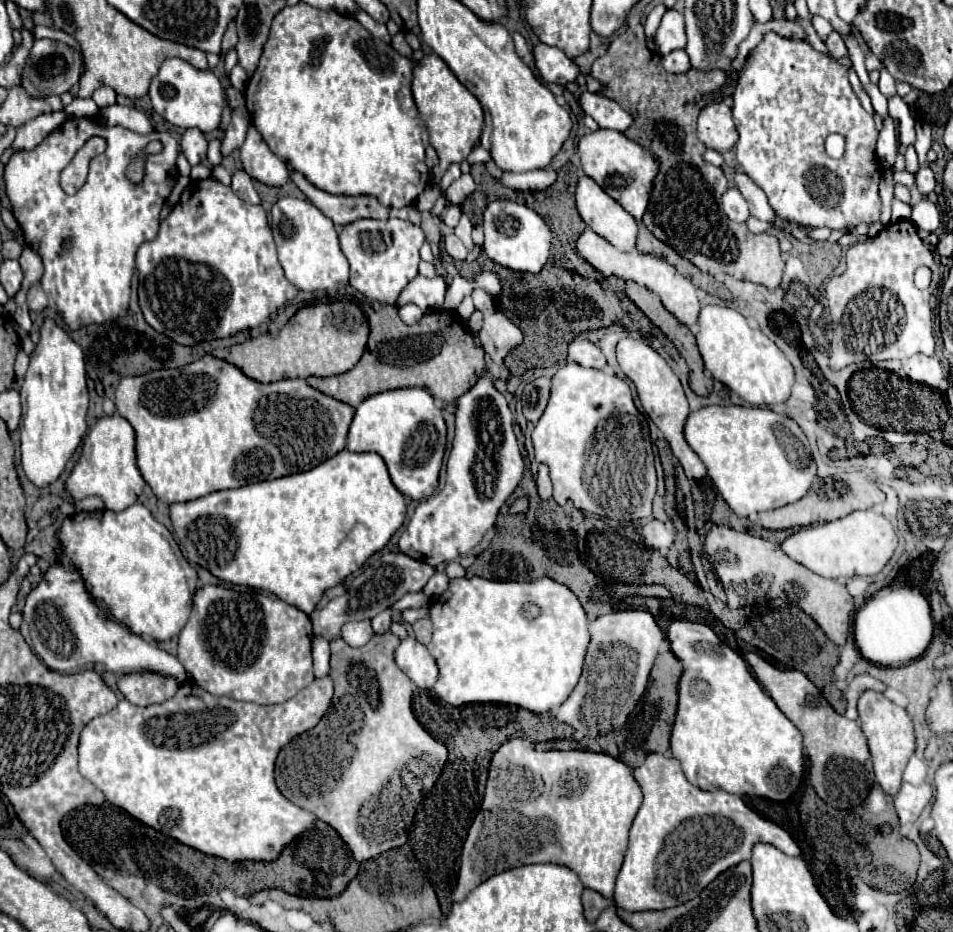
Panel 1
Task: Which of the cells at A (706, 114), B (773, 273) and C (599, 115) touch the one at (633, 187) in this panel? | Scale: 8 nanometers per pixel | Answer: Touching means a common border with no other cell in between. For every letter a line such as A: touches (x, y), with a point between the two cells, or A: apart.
A: apart
B: touches (658, 170)
C: touches (612, 129)

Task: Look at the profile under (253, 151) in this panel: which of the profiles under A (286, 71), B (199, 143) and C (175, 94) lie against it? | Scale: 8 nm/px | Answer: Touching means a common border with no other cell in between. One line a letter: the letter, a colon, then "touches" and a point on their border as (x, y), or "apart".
A: touches (269, 147)
B: apart
C: apart

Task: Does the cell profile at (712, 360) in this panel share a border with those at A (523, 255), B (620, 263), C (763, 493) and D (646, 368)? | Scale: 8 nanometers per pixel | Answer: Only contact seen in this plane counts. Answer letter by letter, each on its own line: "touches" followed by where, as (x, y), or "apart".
A: apart
B: touches (697, 315)
C: touches (756, 405)
D: apart

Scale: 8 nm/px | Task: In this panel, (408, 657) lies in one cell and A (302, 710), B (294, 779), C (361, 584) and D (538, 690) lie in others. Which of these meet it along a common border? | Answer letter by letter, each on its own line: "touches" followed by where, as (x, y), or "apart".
A: apart
B: touches (398, 665)
C: apart
D: touches (436, 665)

